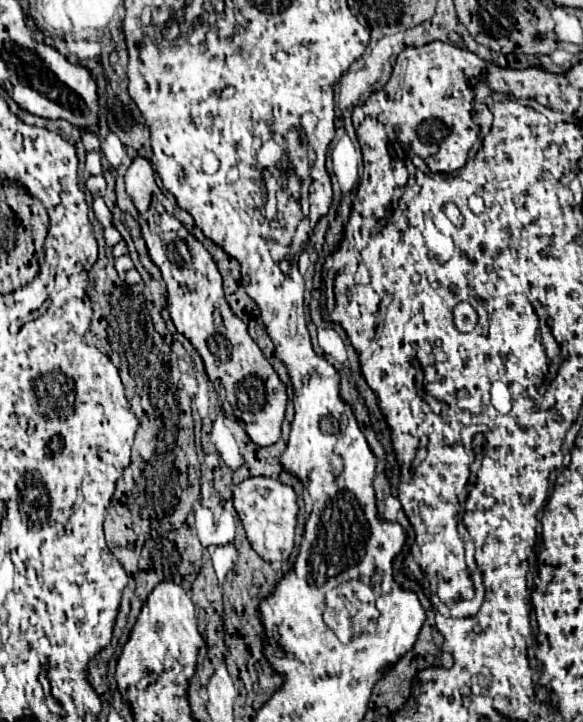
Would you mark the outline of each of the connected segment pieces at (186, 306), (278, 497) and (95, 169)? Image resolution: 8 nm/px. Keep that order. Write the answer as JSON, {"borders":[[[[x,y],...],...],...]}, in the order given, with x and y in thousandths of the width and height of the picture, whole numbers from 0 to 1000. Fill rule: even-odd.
{"borders":[[[[233,219],[223,227],[213,249],[216,249],[216,266],[226,274],[233,291],[240,294],[237,307],[240,307],[244,327],[250,332],[257,357],[274,371],[274,377],[281,382],[281,391],[288,396],[288,432],[295,438],[295,446],[298,446],[302,457],[309,463],[316,463],[329,474],[329,479],[343,488],[343,493],[350,499],[350,507],[353,507],[357,524],[367,529],[370,543],[377,543],[381,554],[388,560],[395,560],[398,573],[419,587],[419,596],[429,604],[429,609],[436,615],[443,615],[443,618],[463,618],[463,615],[477,612],[480,598],[484,598],[484,582],[487,582],[491,560],[494,560],[491,532],[477,524],[477,518],[463,507],[460,496],[449,490],[443,476],[429,468],[429,463],[422,457],[422,449],[395,429],[391,418],[384,416],[381,382],[377,382],[377,377],[370,371],[370,363],[364,360],[357,346],[298,299],[292,299],[281,291],[281,285],[278,285],[281,269],[268,258],[261,227],[250,219]]],[[[425,662],[401,676],[401,704],[419,723],[425,748],[432,759],[456,778],[491,778],[504,762],[504,731],[511,715],[508,681],[501,673],[491,673],[467,662]]],[[[154,211],[148,216],[146,237],[154,242],[172,242],[177,240],[175,227],[172,227],[172,213]]]]}

